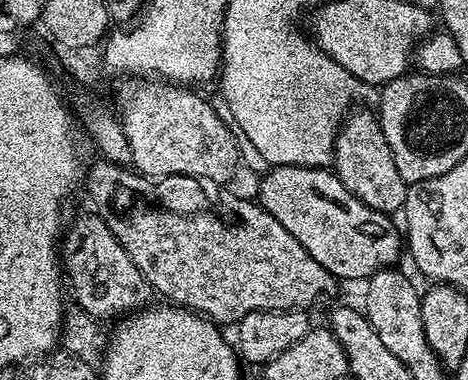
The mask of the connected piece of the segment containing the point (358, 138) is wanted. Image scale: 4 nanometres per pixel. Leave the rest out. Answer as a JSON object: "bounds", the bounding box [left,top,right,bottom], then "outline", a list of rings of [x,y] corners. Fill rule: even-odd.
{"bounds":[333,111,408,214],"outline":[[[352,111],[344,119],[335,139],[333,171],[353,195],[373,210],[395,214],[402,209],[407,197],[408,184],[397,174],[397,162],[393,162],[393,150],[385,142],[385,134],[374,111]]]}

